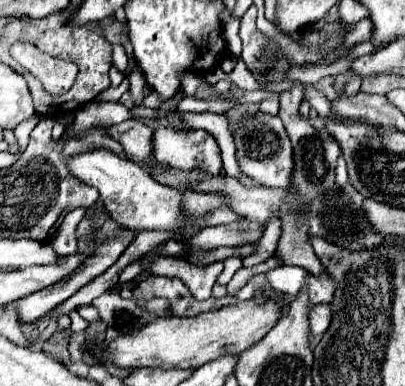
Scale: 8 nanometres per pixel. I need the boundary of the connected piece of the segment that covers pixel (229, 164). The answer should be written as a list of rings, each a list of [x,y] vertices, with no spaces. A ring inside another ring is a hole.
[[[179,113],[179,115],[187,127],[205,129],[217,139],[217,143],[221,147],[221,155],[223,155],[223,171],[229,177],[237,177],[241,184],[249,188],[255,185],[251,178],[239,171],[239,165],[235,159],[235,141],[233,141],[231,131],[227,129],[225,115],[215,115],[215,113]]]

